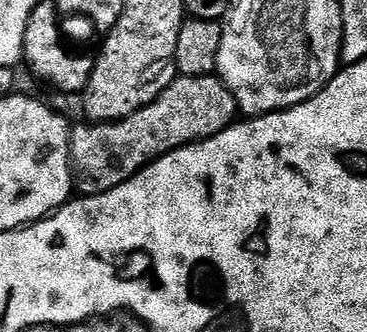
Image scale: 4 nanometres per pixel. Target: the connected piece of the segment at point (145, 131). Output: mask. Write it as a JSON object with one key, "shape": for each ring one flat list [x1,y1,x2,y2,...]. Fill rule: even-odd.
{"shape":[[220,77,174,78,173,83,154,102,139,108,137,112,121,118,117,122,82,121,82,126,74,125,69,136,69,161,73,163,73,181,82,195,102,194,128,178,133,178,145,166,150,166,157,158,170,154,193,142,215,136,233,125,238,117,237,101,233,93,221,83]]}

